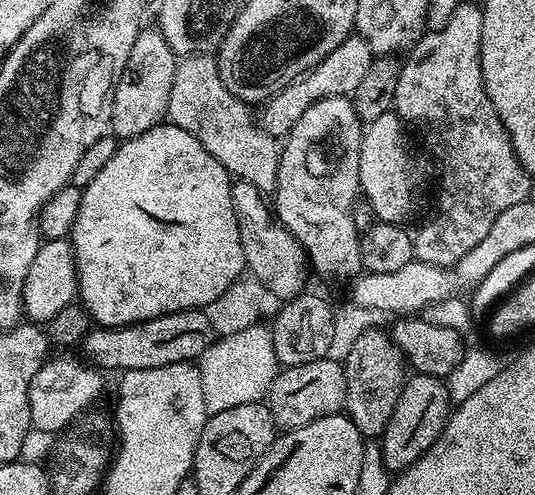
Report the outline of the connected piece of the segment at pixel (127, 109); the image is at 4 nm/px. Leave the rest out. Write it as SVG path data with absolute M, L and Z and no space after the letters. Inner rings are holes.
M139 29L136 44L132 44L132 52L128 56L128 64L114 89L110 130L113 137L119 140L140 136L167 117L166 109L172 92L176 55L168 40L164 40L161 30L146 29Z

